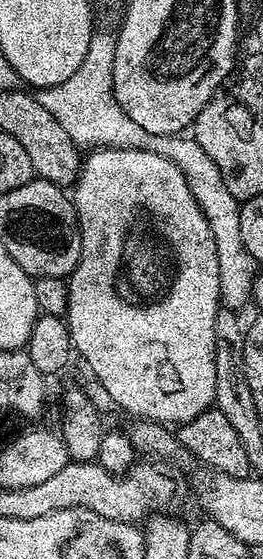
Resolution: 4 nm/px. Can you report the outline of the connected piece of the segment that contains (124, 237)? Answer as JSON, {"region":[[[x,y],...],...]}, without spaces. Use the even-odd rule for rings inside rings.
{"region":[[[95,149],[90,152],[91,155],[86,156],[85,162],[82,164],[79,175],[79,182],[73,188],[73,202],[75,205],[75,213],[79,217],[79,232],[83,238],[83,256],[79,259],[79,264],[75,266],[75,270],[69,276],[67,288],[69,289],[69,299],[67,303],[67,328],[71,330],[71,346],[81,358],[87,362],[87,367],[91,370],[90,374],[97,381],[101,381],[101,385],[105,385],[105,390],[109,393],[109,397],[113,397],[115,407],[118,410],[128,411],[131,417],[135,419],[153,419],[164,425],[182,425],[188,423],[191,419],[195,419],[201,413],[205,413],[214,404],[214,317],[217,316],[217,311],[220,307],[219,300],[219,279],[218,279],[218,261],[217,261],[217,246],[213,239],[213,232],[209,229],[205,217],[202,215],[197,201],[190,192],[190,187],[184,181],[171,183],[171,173],[173,174],[173,166],[170,160],[161,157],[152,151],[124,151],[122,149]]]}

